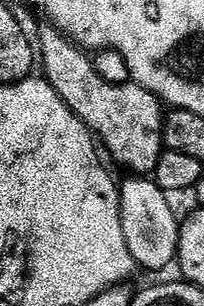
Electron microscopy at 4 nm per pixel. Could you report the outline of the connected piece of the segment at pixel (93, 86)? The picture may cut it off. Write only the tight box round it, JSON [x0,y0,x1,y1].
[39,24,165,175]

